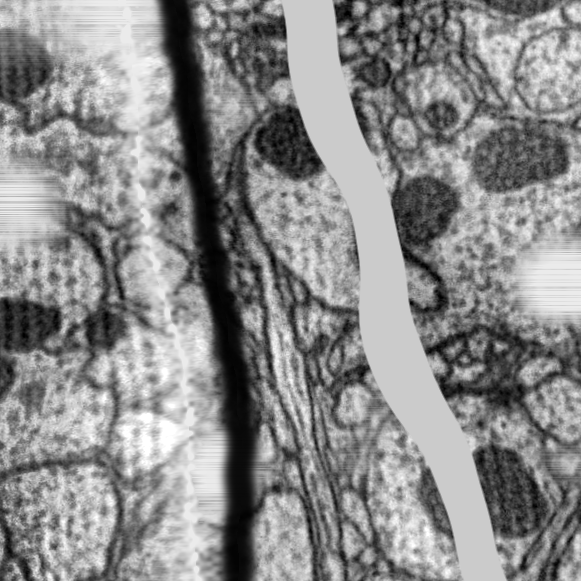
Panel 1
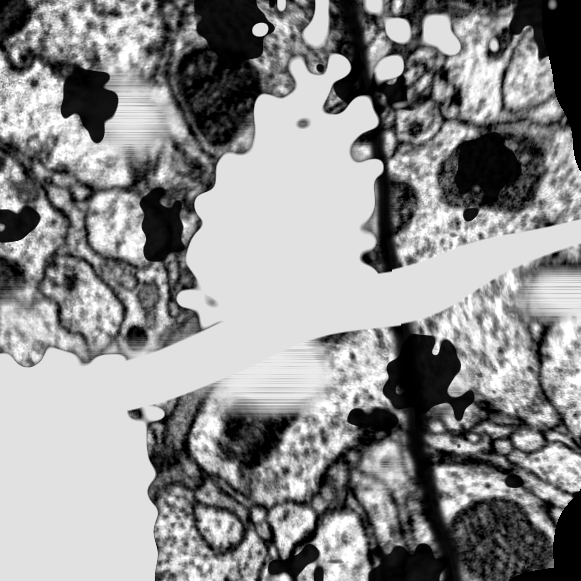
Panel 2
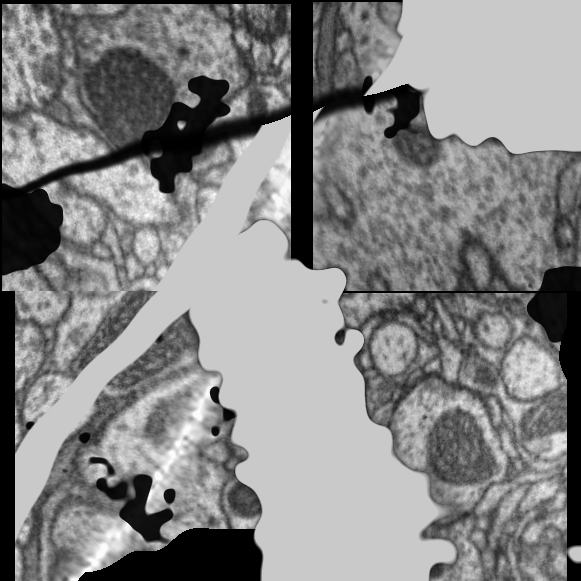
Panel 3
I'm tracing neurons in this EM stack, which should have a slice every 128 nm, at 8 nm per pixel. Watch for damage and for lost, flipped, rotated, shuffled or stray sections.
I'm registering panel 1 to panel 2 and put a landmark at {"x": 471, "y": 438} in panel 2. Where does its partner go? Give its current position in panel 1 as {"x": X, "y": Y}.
{"x": 483, "y": 369}

